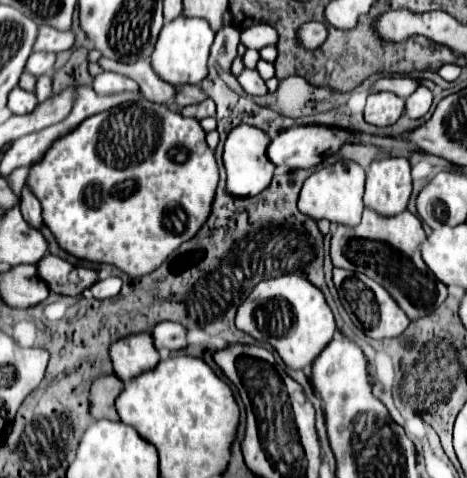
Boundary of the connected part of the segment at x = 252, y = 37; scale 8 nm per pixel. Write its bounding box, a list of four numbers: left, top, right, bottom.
[242,24,278,50]

